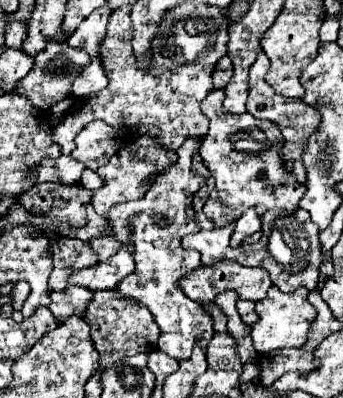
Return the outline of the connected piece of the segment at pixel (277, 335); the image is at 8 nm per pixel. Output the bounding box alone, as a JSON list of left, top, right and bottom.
[252,287,314,355]

